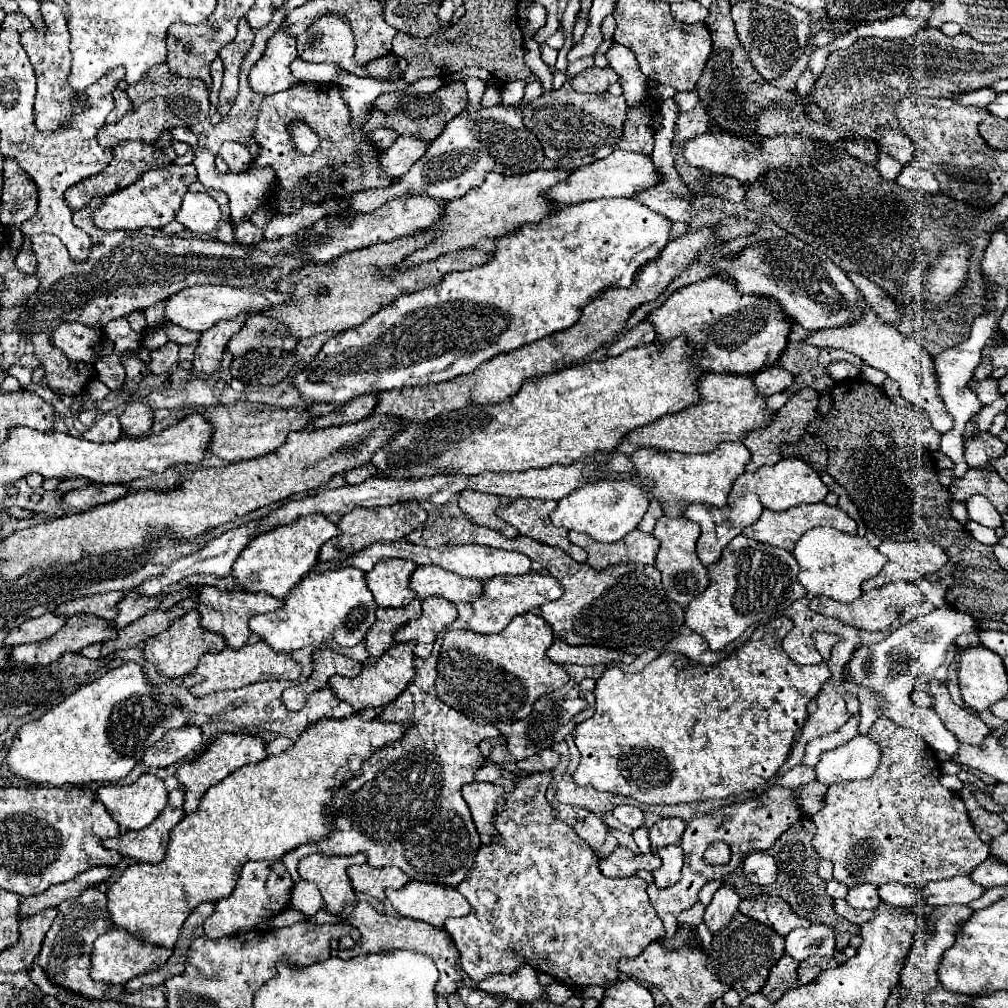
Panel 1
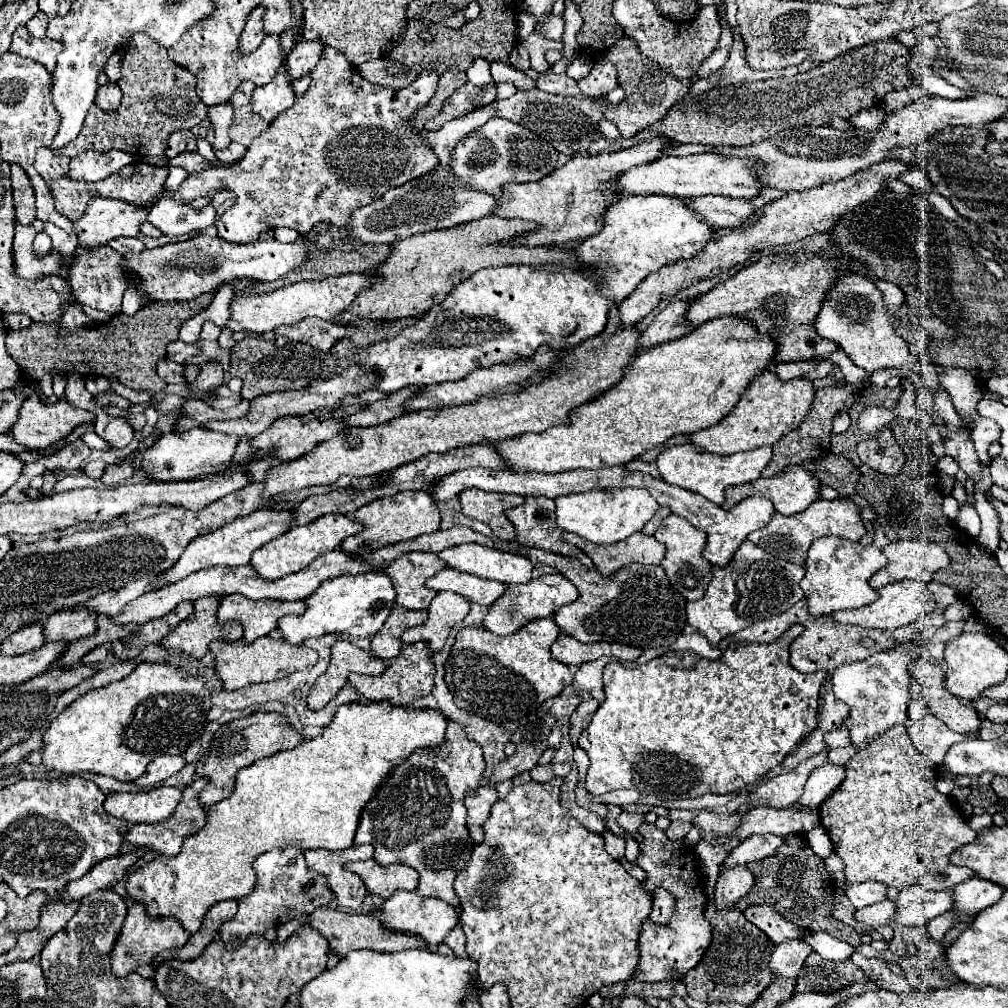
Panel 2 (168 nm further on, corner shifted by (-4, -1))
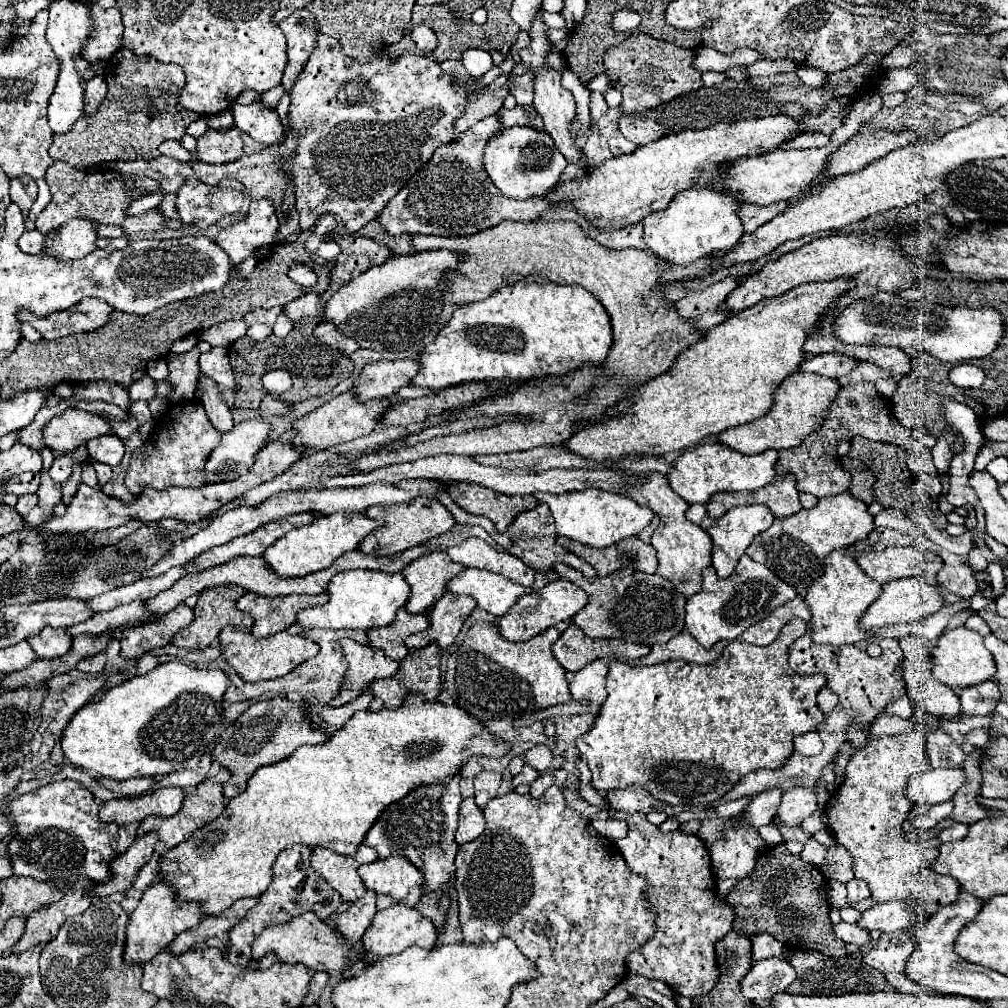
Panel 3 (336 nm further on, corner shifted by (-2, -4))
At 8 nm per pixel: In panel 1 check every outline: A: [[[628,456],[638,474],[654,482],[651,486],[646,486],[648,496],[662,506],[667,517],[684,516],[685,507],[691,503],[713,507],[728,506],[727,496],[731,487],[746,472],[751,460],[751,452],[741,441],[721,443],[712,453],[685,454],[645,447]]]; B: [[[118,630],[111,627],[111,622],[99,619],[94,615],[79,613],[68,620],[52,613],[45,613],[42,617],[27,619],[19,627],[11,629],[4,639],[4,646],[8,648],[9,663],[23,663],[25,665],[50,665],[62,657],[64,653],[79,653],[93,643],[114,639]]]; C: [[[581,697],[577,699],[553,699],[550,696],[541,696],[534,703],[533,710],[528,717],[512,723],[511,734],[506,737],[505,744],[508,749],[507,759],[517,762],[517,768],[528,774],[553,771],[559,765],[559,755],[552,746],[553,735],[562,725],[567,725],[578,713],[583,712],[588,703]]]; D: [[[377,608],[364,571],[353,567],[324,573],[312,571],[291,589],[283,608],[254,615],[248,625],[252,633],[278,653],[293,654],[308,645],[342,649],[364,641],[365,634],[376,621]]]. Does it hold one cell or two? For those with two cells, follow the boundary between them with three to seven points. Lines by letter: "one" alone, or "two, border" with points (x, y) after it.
A: one
B: two, border (66, 620), (56, 632), (43, 640), (15, 644), (8, 648)
C: two, border (549, 748), (544, 748), (517, 762)
D: one

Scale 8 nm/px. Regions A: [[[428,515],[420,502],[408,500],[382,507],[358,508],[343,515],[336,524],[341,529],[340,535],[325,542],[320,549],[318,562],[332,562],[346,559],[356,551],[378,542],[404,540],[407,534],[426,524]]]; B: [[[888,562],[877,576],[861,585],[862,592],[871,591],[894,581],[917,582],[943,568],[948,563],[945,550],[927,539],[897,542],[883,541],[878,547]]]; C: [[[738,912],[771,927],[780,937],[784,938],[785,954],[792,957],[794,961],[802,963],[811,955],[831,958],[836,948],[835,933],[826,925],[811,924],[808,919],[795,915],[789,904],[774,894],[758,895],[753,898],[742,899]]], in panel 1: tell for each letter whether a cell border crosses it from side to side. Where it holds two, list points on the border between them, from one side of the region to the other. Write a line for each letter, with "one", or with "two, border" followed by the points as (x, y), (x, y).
A: one
B: one
C: two, border (811, 925), (794, 928), (783, 937)

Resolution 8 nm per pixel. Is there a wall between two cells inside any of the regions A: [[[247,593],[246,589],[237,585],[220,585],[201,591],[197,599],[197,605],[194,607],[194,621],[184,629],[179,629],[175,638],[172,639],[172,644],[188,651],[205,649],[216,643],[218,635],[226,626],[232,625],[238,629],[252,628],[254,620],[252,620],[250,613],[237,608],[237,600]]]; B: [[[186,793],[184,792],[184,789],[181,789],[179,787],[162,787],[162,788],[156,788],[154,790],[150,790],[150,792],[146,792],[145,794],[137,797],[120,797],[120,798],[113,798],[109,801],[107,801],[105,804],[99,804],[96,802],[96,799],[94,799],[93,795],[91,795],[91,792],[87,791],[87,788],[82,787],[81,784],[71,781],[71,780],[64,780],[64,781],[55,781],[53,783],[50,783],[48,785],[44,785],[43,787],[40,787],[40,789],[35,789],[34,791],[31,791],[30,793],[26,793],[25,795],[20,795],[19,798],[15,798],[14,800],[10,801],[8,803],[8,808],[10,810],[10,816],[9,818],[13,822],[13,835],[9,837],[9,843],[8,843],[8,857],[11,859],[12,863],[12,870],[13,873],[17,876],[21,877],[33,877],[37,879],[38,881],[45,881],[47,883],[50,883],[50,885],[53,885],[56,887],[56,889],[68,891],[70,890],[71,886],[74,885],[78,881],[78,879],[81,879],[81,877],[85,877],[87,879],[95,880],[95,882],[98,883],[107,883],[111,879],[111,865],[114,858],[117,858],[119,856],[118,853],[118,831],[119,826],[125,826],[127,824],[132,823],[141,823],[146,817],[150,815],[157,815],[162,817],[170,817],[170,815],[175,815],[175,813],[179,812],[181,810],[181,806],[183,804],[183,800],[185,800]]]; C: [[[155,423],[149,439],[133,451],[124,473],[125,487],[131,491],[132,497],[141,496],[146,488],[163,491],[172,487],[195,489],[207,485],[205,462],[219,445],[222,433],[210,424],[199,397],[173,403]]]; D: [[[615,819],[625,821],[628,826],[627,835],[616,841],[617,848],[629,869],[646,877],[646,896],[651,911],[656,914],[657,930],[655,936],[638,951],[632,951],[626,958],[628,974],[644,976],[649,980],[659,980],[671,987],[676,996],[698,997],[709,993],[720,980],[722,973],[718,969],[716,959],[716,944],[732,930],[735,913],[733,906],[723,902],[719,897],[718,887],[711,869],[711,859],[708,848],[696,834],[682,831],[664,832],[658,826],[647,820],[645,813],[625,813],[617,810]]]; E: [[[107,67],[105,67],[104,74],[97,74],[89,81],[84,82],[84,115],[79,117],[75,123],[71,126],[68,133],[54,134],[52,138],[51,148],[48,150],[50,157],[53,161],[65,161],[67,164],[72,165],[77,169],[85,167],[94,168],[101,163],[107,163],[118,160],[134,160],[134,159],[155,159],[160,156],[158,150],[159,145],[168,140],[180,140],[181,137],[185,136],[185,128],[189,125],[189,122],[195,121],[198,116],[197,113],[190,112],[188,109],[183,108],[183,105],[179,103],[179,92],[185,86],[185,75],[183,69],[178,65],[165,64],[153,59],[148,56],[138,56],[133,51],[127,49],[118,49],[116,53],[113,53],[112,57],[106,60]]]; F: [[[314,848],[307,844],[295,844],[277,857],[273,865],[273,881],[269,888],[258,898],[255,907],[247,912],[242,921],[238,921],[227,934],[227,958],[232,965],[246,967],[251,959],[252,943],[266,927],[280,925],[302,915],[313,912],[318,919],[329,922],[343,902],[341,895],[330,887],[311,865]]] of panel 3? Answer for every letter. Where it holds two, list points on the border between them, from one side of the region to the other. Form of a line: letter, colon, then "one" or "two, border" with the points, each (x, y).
A: one
B: two, border (101, 805), (97, 815), (105, 822), (114, 822), (118, 826)
C: one
D: one
E: two, border (104, 74), (106, 95), (95, 112), (84, 114)
F: one

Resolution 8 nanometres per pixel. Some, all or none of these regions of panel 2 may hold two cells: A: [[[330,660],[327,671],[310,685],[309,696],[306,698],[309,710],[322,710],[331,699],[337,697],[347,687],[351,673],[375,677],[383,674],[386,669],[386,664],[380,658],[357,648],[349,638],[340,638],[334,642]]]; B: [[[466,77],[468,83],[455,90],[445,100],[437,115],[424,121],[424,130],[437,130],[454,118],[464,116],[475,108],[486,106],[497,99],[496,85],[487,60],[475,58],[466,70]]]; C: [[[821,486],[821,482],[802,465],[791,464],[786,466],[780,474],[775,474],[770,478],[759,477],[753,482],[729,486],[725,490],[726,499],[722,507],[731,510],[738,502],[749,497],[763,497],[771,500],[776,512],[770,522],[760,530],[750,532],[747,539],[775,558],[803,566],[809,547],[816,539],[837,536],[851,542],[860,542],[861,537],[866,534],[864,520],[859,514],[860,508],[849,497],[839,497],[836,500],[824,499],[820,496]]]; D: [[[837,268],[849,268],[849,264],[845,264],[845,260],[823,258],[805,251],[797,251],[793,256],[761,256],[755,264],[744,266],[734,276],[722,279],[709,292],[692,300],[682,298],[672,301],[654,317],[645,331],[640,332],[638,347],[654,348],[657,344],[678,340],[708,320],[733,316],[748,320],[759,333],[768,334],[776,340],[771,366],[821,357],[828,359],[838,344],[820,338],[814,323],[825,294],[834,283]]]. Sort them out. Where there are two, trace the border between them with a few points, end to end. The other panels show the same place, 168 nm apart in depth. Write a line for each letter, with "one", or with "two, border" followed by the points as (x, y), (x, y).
A: one
B: two, border (468, 83), (480, 88), (494, 83)
C: two, border (822, 497), (815, 499), (797, 513), (784, 515), (776, 511)
D: two, border (691, 300), (686, 305), (683, 318), (693, 329)

